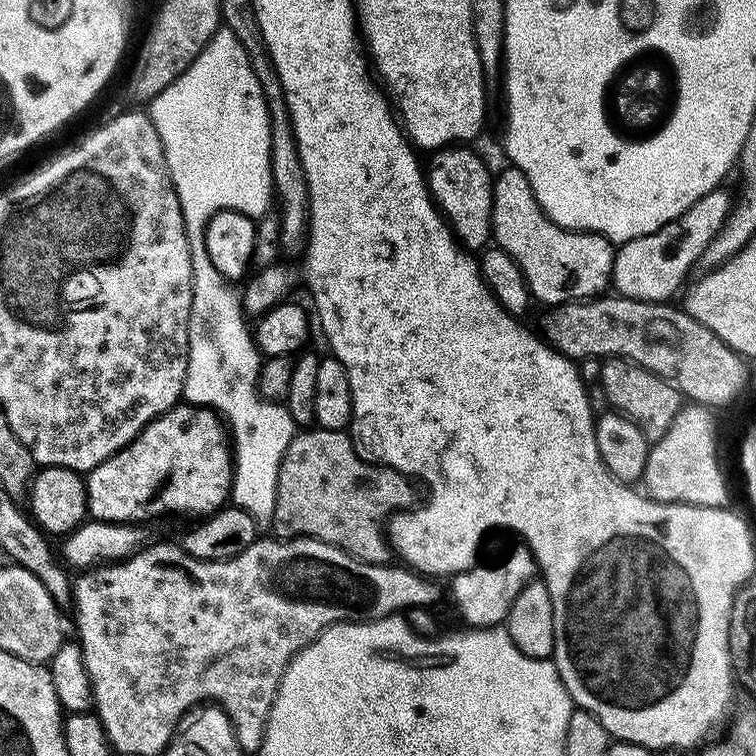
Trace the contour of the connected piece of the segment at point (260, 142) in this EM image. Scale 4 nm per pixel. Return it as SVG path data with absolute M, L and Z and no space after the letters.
M191 64L173 84L166 86L166 90L150 102L150 115L162 138L168 172L172 175L172 185L176 187L180 209L186 218L184 225L192 242L203 241L204 231L213 213L223 208L233 208L236 212L245 212L247 216L261 218L267 214L272 202L274 204L271 122L263 92L240 92L228 100L210 100L208 96L214 96L214 88L208 86L208 80L198 74Z

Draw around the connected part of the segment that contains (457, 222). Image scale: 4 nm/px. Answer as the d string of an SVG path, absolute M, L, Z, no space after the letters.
M445 146L433 151L429 160L426 160L426 183L428 191L436 207L440 209L453 236L460 241L463 247L469 250L483 250L489 247L492 235L492 181L493 173L488 173L484 160L476 152L471 152L468 146Z

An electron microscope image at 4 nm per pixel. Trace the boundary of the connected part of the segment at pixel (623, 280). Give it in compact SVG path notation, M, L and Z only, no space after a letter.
M719 187L707 192L665 228L619 245L615 249L616 257L612 263L611 287L619 295L631 300L671 301L672 295L679 290L680 283L687 278L688 271L697 267L700 255L728 217L734 200L724 191L723 187Z

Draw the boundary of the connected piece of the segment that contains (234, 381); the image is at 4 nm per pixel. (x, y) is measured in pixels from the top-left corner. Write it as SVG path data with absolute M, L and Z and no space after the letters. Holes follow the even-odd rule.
M219 283L208 289L197 287L192 297L183 399L189 400L192 406L210 408L222 417L230 433L234 465L231 503L246 510L246 514L256 519L257 525L268 526L278 494L280 463L298 426L283 403L261 396L258 385L262 353L256 347L249 325L248 328L244 325L242 300L240 304L227 283ZM204 299L208 299L208 304Z

